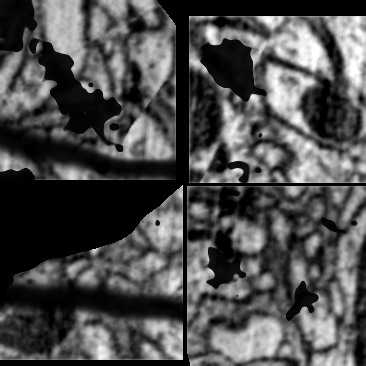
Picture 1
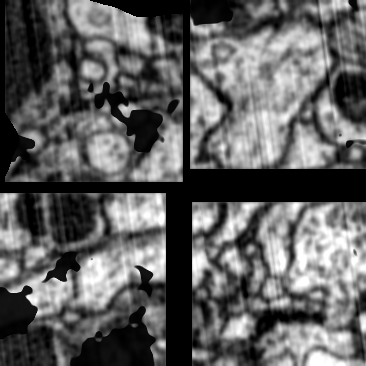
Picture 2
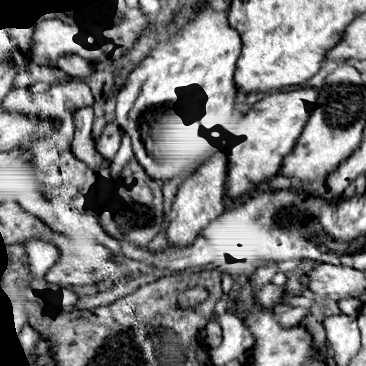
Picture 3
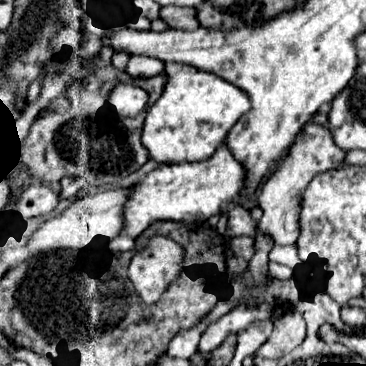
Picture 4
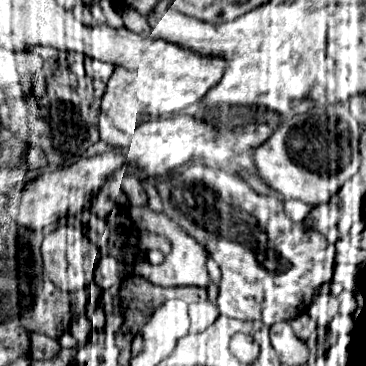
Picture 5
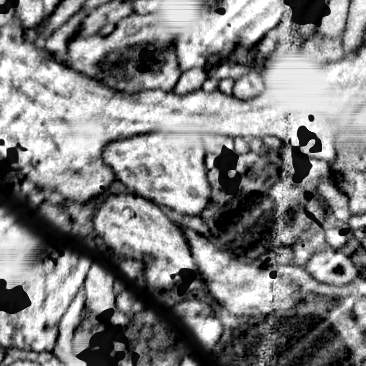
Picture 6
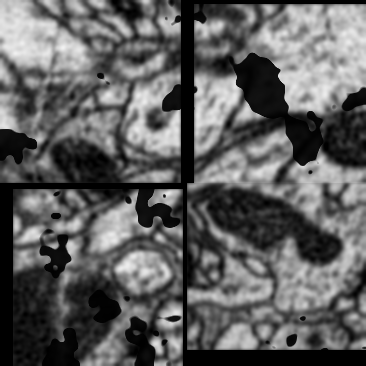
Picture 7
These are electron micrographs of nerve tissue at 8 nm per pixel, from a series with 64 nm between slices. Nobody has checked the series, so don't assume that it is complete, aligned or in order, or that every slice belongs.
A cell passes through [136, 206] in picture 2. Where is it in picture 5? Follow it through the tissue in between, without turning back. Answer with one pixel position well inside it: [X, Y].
[157, 78]

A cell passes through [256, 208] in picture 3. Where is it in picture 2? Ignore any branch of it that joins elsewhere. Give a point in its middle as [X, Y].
[349, 246]

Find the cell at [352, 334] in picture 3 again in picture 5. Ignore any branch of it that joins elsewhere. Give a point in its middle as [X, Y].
[170, 324]

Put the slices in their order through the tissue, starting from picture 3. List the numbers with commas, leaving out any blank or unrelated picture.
3, 1, 7, 5, 6, 4, 2

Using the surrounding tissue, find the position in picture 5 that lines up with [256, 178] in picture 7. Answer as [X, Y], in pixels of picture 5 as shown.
[220, 147]

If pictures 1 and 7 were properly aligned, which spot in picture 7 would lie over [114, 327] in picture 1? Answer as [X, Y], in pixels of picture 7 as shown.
[133, 245]

